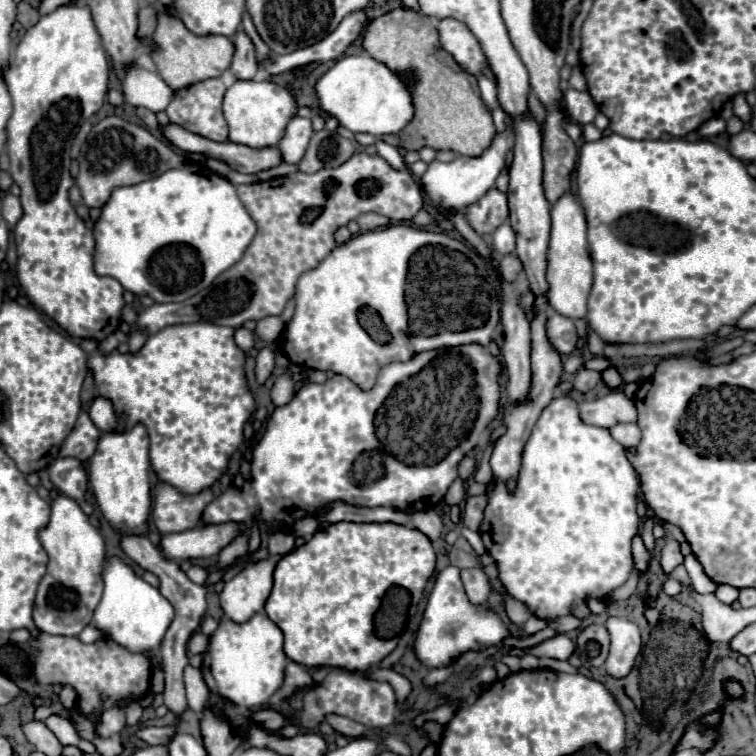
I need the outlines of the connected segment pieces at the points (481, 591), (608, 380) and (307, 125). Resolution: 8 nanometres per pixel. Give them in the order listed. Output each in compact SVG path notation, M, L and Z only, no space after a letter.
M481 568L461 570L461 580L463 580L465 592L471 602L475 602L475 604L487 602L487 598L491 596L491 584L489 584L487 574Z
M611 366L611 368L607 368L605 372L603 372L603 380L605 380L605 384L609 386L609 388L619 388L623 382L621 382L621 376L619 376L619 372L617 372L617 368L615 366Z
M295 116L289 122L289 126L287 126L285 138L279 142L279 150L283 152L283 160L287 164L297 164L303 158L311 136L313 136L311 120L309 118Z

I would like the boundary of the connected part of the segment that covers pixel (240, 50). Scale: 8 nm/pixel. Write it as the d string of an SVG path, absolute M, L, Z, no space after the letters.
M239 32L235 38L235 58L233 58L233 64L231 64L231 72L237 80L253 80L259 72L259 66L257 66L257 58L255 58L255 48L253 48L253 42L249 40L247 34Z

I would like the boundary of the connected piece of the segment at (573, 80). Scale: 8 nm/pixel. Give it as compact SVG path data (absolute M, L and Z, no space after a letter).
M573 68L571 78L569 78L569 84L571 84L571 88L575 88L575 90L581 90L581 92L587 90L587 82L585 82L585 76L583 76L581 68Z

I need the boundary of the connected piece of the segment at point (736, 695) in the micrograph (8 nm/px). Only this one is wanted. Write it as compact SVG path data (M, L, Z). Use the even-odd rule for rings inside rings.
M727 680L727 682L723 684L723 690L725 690L725 696L727 696L727 698L733 698L733 700L743 698L743 694L745 694L743 686L741 686L737 680Z

